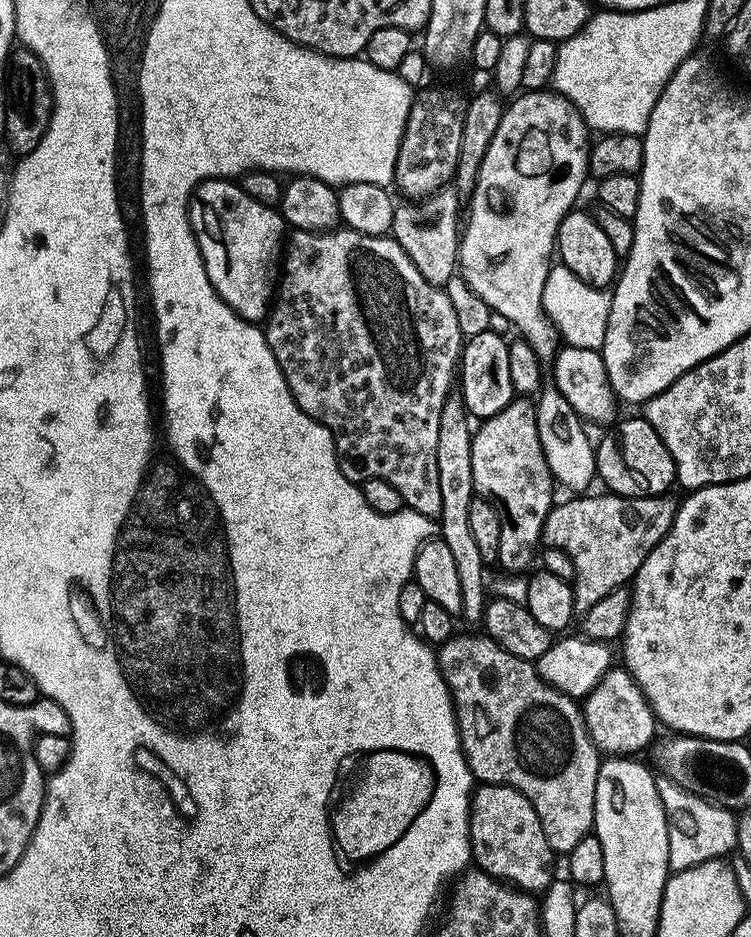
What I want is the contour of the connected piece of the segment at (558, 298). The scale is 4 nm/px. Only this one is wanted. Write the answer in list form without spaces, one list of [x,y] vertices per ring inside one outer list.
[[[556,266],[549,271],[548,280],[544,283],[543,315],[552,321],[557,333],[564,335],[563,343],[569,348],[594,350],[600,352],[606,340],[606,330],[610,322],[612,297],[603,288],[595,288],[569,268]]]

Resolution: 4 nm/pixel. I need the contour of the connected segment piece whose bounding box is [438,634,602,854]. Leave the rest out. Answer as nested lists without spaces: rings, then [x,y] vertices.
[[[487,635],[480,636],[460,636],[444,644],[439,649],[438,661],[440,670],[448,681],[448,689],[452,691],[452,702],[456,705],[456,725],[460,728],[460,746],[464,750],[464,756],[468,759],[468,765],[472,771],[473,777],[481,785],[497,784],[503,788],[513,788],[518,790],[534,806],[538,818],[542,822],[542,830],[546,834],[548,844],[552,847],[553,853],[569,854],[575,850],[583,839],[593,835],[596,826],[596,783],[600,777],[600,766],[602,763],[602,753],[596,749],[596,743],[590,738],[588,725],[584,722],[584,713],[581,705],[563,696],[557,688],[552,688],[541,679],[537,665],[530,661],[524,661],[522,658],[515,657],[514,654],[507,653],[506,650],[496,645]]]

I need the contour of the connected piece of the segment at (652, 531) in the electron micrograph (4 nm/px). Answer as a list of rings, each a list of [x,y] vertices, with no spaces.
[[[584,494],[579,498],[568,498],[572,500],[566,501],[565,504],[557,503],[548,513],[542,537],[547,547],[560,548],[574,562],[575,611],[580,614],[589,612],[591,608],[598,606],[598,602],[602,602],[602,598],[621,591],[635,581],[646,558],[650,558],[653,550],[668,536],[678,511],[678,500],[675,500],[675,495],[672,494],[647,496],[641,500],[625,500],[622,496],[611,494],[592,495]]]

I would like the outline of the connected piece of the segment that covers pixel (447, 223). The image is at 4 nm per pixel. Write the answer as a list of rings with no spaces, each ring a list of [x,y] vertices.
[[[441,190],[423,202],[408,202],[397,207],[391,235],[400,243],[402,250],[418,266],[418,274],[436,288],[447,289],[452,275],[458,272],[458,257],[462,243],[461,197],[455,191]]]

